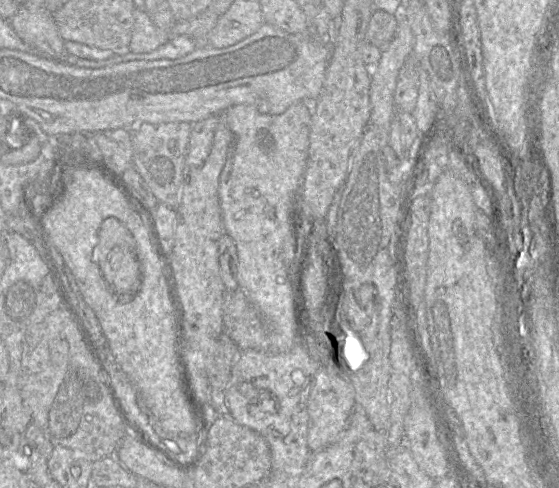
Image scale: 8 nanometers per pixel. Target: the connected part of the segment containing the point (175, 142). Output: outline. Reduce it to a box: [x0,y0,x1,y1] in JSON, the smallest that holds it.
[131,122,192,208]

